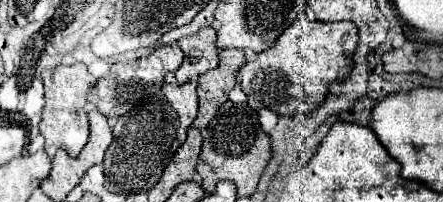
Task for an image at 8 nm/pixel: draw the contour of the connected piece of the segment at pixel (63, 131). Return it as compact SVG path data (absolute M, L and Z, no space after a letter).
M65 64L43 70L43 84L47 86L47 104L39 130L45 136L47 146L63 148L70 156L77 156L83 150L89 138L89 120L83 106L87 104L87 92L91 86L95 86L95 82L97 78L93 78L87 70L69 70L69 66Z

